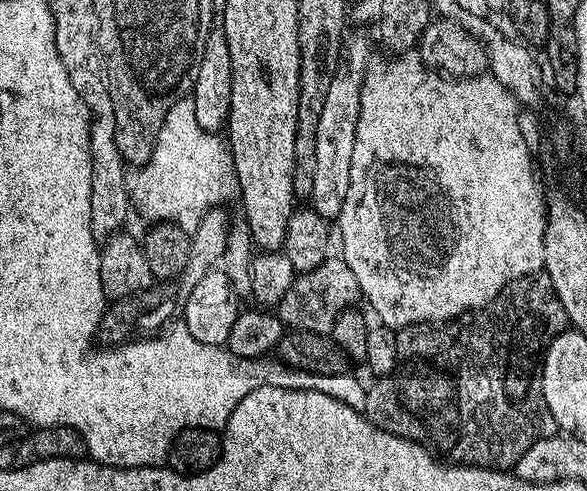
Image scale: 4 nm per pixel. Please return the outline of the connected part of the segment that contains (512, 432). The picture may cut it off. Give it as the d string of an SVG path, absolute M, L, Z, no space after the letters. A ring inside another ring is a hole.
M534 273L531 275L520 275L513 279L503 288L490 303L482 307L475 307L447 323L406 323L397 331L397 343L400 351L399 362L396 370L390 375L380 376L374 387L369 392L364 392L365 401L364 416L379 429L383 429L392 435L403 437L407 441L415 441L426 447L436 458L454 465L466 467L492 467L494 469L516 468L519 457L535 445L545 435L558 434L559 428L555 417L551 417L551 409L547 409L547 401L543 397L541 388L541 364L546 347L562 331L566 330L569 318L551 285L548 275Z

